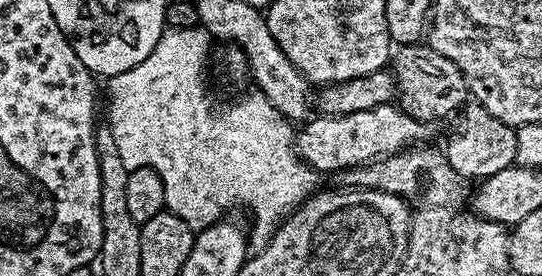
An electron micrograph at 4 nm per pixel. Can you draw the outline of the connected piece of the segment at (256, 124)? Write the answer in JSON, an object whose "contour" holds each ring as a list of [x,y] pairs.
{"contour":[[[199,25],[164,30],[146,61],[138,61],[134,69],[126,69],[126,73],[118,73],[107,80],[106,123],[114,133],[114,145],[118,145],[122,165],[126,165],[129,171],[139,167],[154,169],[154,173],[162,177],[165,208],[182,217],[189,227],[203,229],[211,223],[221,222],[231,207],[249,207],[256,218],[252,231],[250,227],[250,247],[253,252],[258,252],[271,241],[282,220],[321,186],[322,175],[296,154],[293,124],[270,105],[266,96],[253,93],[226,104],[224,108],[212,107],[208,79],[204,76],[208,67],[208,50],[212,46],[212,36]]]}

